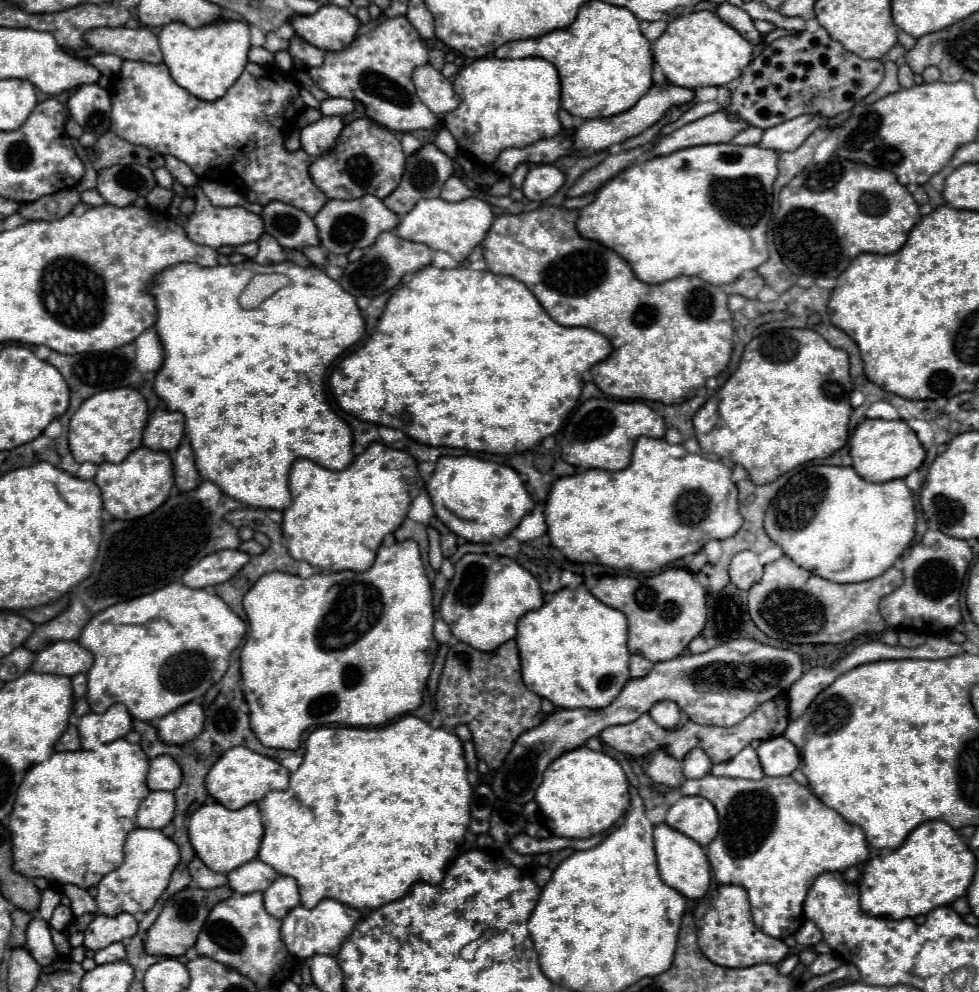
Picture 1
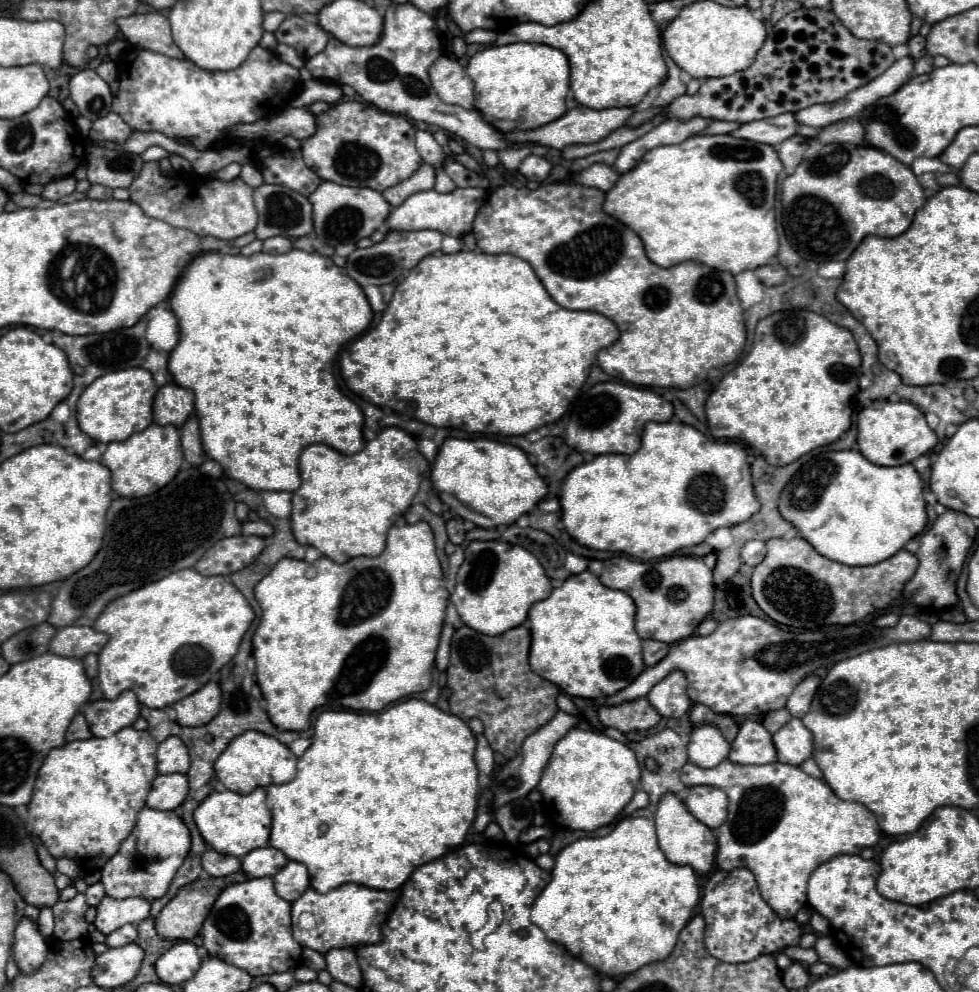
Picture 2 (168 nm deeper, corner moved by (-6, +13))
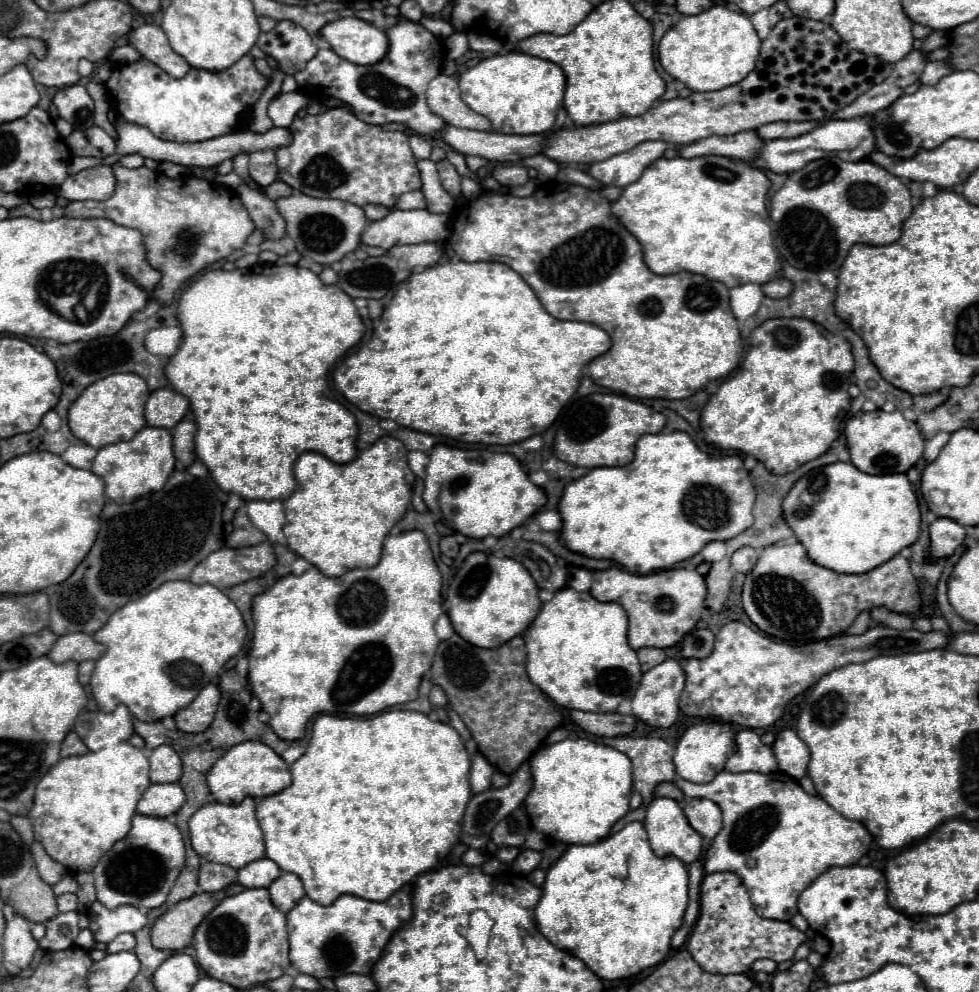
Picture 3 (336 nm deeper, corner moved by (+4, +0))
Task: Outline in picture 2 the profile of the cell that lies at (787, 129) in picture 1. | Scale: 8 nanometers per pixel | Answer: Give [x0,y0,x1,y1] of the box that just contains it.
[730,113,798,145]

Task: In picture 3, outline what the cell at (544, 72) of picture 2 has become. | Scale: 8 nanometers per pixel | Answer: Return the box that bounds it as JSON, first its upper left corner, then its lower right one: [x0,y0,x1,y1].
[458,52,566,134]

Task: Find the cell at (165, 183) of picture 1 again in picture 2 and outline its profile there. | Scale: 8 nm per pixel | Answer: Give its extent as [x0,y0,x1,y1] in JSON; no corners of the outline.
[140,147,170,161]

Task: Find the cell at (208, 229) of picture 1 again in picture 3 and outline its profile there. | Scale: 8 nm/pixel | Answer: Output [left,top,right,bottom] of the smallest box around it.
[64,164,254,304]

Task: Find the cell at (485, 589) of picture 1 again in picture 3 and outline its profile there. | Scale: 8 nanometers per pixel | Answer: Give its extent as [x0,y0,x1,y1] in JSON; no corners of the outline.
[446,552,542,648]

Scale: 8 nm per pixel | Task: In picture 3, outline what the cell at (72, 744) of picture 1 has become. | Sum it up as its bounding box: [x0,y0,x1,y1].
[62,732,88,758]

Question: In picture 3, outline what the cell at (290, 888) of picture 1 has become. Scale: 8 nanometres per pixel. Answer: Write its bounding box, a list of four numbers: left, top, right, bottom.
[268,872,304,914]

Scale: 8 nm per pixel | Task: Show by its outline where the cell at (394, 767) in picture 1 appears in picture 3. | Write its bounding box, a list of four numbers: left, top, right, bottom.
[256,710,472,906]

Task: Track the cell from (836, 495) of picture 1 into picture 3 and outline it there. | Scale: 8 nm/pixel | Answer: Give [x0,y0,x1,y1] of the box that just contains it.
[782,462,920,574]

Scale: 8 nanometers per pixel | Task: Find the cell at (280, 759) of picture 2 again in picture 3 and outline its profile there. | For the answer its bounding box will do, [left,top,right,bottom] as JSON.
[208,742,292,804]

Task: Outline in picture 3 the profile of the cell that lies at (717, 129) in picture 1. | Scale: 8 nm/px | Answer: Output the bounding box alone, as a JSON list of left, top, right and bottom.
[588,140,668,188]

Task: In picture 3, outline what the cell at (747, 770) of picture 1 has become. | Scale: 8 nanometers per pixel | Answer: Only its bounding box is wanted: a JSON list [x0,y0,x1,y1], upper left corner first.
[726,730,776,772]

